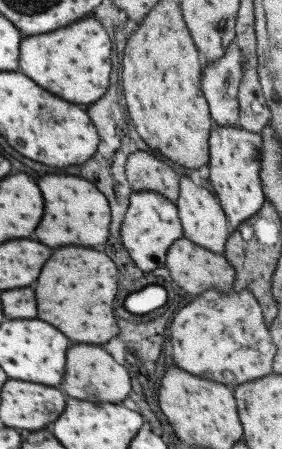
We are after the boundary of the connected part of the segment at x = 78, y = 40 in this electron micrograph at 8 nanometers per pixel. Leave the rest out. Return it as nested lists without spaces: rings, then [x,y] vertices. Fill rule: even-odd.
[[[80,19],[52,33],[20,40],[18,67],[38,87],[58,93],[70,103],[94,103],[102,97],[110,81],[110,39],[94,19]]]

